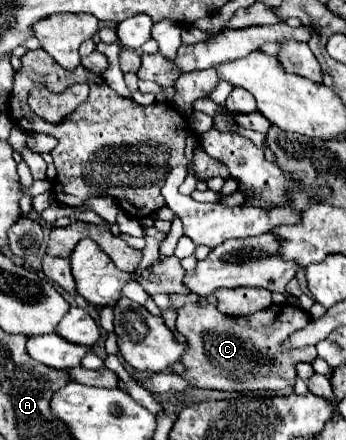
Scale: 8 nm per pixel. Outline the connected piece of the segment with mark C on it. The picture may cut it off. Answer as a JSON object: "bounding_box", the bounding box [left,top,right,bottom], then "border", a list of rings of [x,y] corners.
{"bounding_box":[175,303,316,391],"border":[[[188,303],[177,313],[175,327],[186,337],[188,349],[180,357],[184,371],[180,373],[190,385],[202,389],[222,391],[288,391],[294,387],[296,363],[314,361],[316,347],[292,349],[292,353],[280,353],[280,341],[308,325],[310,315],[290,305],[272,305],[268,311],[254,313],[250,317],[222,315],[212,303],[198,307]]]}

